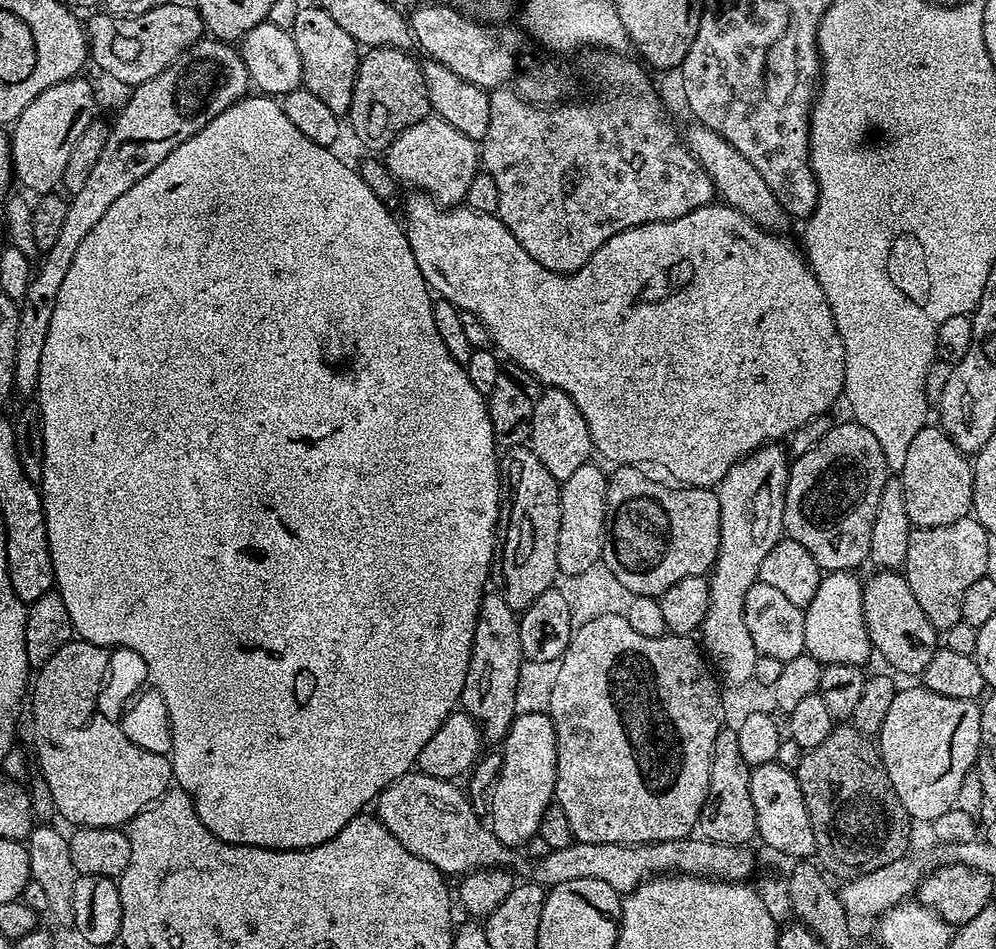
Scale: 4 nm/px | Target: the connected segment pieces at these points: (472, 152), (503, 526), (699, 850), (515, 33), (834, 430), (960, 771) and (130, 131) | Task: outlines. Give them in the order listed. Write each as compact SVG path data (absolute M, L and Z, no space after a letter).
M435 114L398 134L396 141L386 149L386 156L386 165L393 179L431 196L441 206L464 204L466 190L470 190L470 182L474 182L482 164L477 141L466 138L462 130L454 130L454 126Z
M531 447L503 449L500 466L500 523L498 547L494 557L494 588L502 602L518 614L524 612L546 589L557 583L558 526L561 481L555 480L538 462Z
M413 770L402 774L390 786L380 791L380 795L374 801L374 815L410 854L430 862L439 872L451 874L460 872L478 872L490 868L503 868L519 874L528 868L527 879L534 884L551 886L562 882L575 882L578 878L598 878L598 882L606 882L615 892L627 894L635 890L645 880L654 876L665 874L679 874L681 876L707 876L713 880L730 880L733 882L744 882L749 879L748 875L756 868L756 860L752 857L752 848L738 844L715 844L703 838L685 838L682 840L667 840L657 844L611 844L610 842L573 842L565 848L553 848L542 858L532 860L520 860L521 853L515 848L507 848L502 842L496 840L491 827L484 824L476 809L473 807L469 797L456 789L457 785L451 780L442 778L430 778L425 772Z
M428 4L417 6L410 12L410 36L422 51L428 55L427 59L433 64L441 64L446 70L452 70L458 78L485 90L500 90L505 87L507 80L516 76L516 55L524 48L526 36L519 27L507 28L504 22L481 22L465 16L463 12L447 8L443 4Z
M855 422L847 423L848 424L833 423L829 432L827 432L814 447L810 450L806 450L806 454L795 457L795 459L791 461L788 470L788 489L784 495L784 532L786 533L787 539L806 546L806 550L810 550L810 558L814 558L816 565L825 573L856 570L856 567L858 567L860 563L865 563L865 561L868 560L868 551L870 550L870 526L874 526L874 514L878 510L878 498L882 498L882 490L886 486L886 482L890 479L888 463L882 454L882 446L878 446L878 438L874 438L874 434L870 434L870 430L866 430L861 424Z
M923 686L901 687L878 733L880 760L913 821L936 820L953 811L958 786L980 755L980 704L946 698Z
M201 38L198 43L190 46L178 58L174 58L174 62L170 62L170 66L166 66L166 70L162 70L162 74L135 85L131 92L132 97L125 102L120 117L114 122L111 121L106 146L102 150L102 158L98 158L98 166L94 166L94 170L90 170L90 178L86 178L82 190L78 190L67 201L68 209L66 218L63 219L62 230L59 231L59 237L55 239L54 246L50 247L43 259L39 261L41 264L38 264L35 269L34 279L30 282L28 292L23 298L20 308L20 325L18 326L16 365L14 366L14 388L17 393L30 392L32 394L36 392L42 362L42 346L46 346L46 334L50 330L50 318L54 314L56 295L62 286L62 278L66 278L66 270L70 270L70 262L74 262L74 254L78 254L78 246L82 246L82 238L86 238L86 234L90 234L90 230L94 230L94 226L98 226L102 214L106 214L109 206L118 202L118 198L122 198L122 194L126 194L126 190L130 190L130 186L134 186L134 182L146 178L146 174L150 174L150 170L154 170L154 166L158 166L158 162L162 162L166 158L166 154L170 154L170 150L182 146L182 142L186 142L191 136L198 134L198 130L202 130L202 126L214 122L214 118L218 118L218 114L222 114L222 110L234 106L239 100L249 95L250 81L239 51L231 43L215 38Z

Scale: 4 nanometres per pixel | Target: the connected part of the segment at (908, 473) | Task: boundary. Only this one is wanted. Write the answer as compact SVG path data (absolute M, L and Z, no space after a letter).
M925 426L914 434L910 450L906 450L906 466L902 466L898 479L906 494L906 514L910 514L910 522L915 527L950 526L950 522L958 522L972 512L972 464L939 426Z

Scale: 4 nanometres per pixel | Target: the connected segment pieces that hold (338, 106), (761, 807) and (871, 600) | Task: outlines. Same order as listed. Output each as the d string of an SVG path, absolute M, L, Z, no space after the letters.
M319 6L301 7L290 31L294 46L298 46L298 58L302 60L303 87L327 105L327 109L332 110L335 116L343 117L354 94L356 71L360 65L361 53L356 40L350 38L350 34L346 34L346 30L342 30L342 26L338 26L338 22L334 22L334 18L330 18L330 14L326 14Z
M780 762L757 764L748 773L748 785L750 798L754 798L759 839L764 839L774 851L784 856L793 856L793 861L807 861L816 851L814 826L810 826L810 814L806 810L795 771L791 767L783 768Z
M876 570L869 580L863 581L864 621L873 649L892 668L905 672L908 676L919 677L930 658L934 658L938 647L938 629L918 606L914 590L910 590L908 580L896 570Z

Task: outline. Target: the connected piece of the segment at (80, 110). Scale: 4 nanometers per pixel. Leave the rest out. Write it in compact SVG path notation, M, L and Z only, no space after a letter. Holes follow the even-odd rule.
M85 78L63 80L38 94L26 110L16 119L10 128L12 142L12 170L15 179L29 193L51 193L59 185L62 170L70 159L70 150L74 142L82 138L86 126L97 119L96 92ZM32 191L32 192L31 192Z

